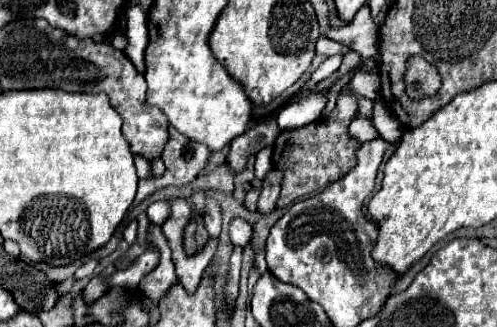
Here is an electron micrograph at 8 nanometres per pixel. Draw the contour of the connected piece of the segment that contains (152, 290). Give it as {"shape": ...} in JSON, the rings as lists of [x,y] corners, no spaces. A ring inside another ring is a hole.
{"shape":[[[149,226],[147,238],[159,246],[161,260],[159,260],[159,266],[155,270],[151,270],[149,274],[143,276],[143,280],[139,282],[139,290],[145,294],[145,298],[149,298],[153,302],[161,302],[167,296],[169,288],[173,288],[179,282],[179,278],[175,274],[171,250],[169,250],[167,238],[163,236],[163,230],[157,226]]]}

